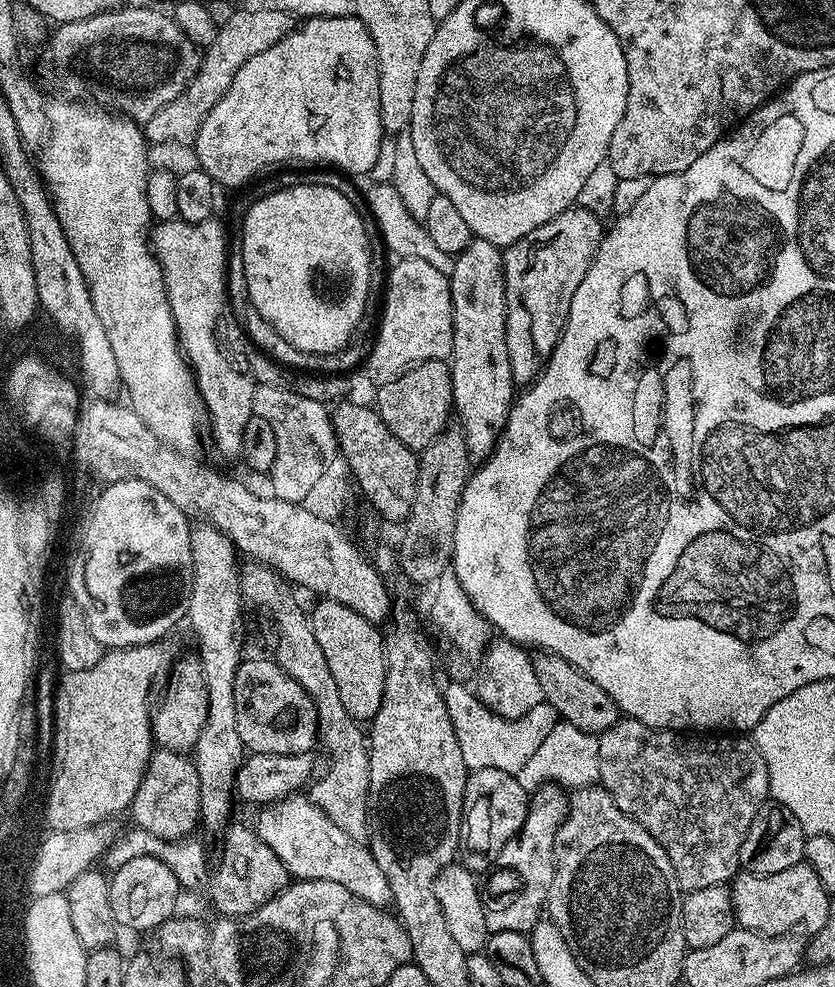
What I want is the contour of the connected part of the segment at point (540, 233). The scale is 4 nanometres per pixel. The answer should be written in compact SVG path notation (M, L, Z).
M573 206L558 214L558 218L550 218L538 230L530 230L526 238L518 238L518 242L503 249L504 277L506 278L506 350L510 354L510 370L517 386L527 386L539 376L544 363L550 358L554 346L558 346L560 335L570 314L570 302L574 298L574 290L578 290L578 282L586 278L586 270L594 262L604 240L606 224L599 215L588 209Z

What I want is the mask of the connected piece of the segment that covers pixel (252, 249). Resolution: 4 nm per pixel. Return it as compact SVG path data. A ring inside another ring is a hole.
M305 182L305 184L292 184L281 186L275 192L266 194L261 200L255 202L243 213L244 225L240 228L240 260L244 263L244 288L248 291L248 300L251 311L262 314L290 346L298 346L298 350L306 350L310 354L330 354L340 352L348 344L348 339L352 336L352 331L360 324L360 319L364 316L364 307L368 304L368 291L372 288L372 267L374 261L368 243L366 242L366 230L362 226L362 218L358 210L346 198L346 194L338 194L338 190L330 190L330 186L322 186Z

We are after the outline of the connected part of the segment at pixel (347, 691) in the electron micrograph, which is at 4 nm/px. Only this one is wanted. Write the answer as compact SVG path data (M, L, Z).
M321 599L319 603L310 612L314 638L318 638L322 654L326 654L326 662L330 666L330 674L334 674L342 706L346 706L346 710L357 722L371 721L382 706L386 682L386 658L381 629L362 618L362 614L350 610L350 606L342 606L342 602Z

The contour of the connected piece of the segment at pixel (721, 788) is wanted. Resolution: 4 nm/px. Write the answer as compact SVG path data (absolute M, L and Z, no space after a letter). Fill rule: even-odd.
M620 718L616 724L599 734L597 744L597 760L600 767L599 783L612 795L618 810L622 810L630 818L637 820L658 841L662 846L662 850L666 850L666 854L676 871L676 877L681 889L693 892L694 890L702 890L706 886L727 885L740 868L740 851L742 850L742 842L746 838L746 830L750 830L750 822L754 822L754 814L758 814L758 810L770 796L766 762L756 748L756 741L744 734L716 735L673 732L667 728L651 728L631 718Z

